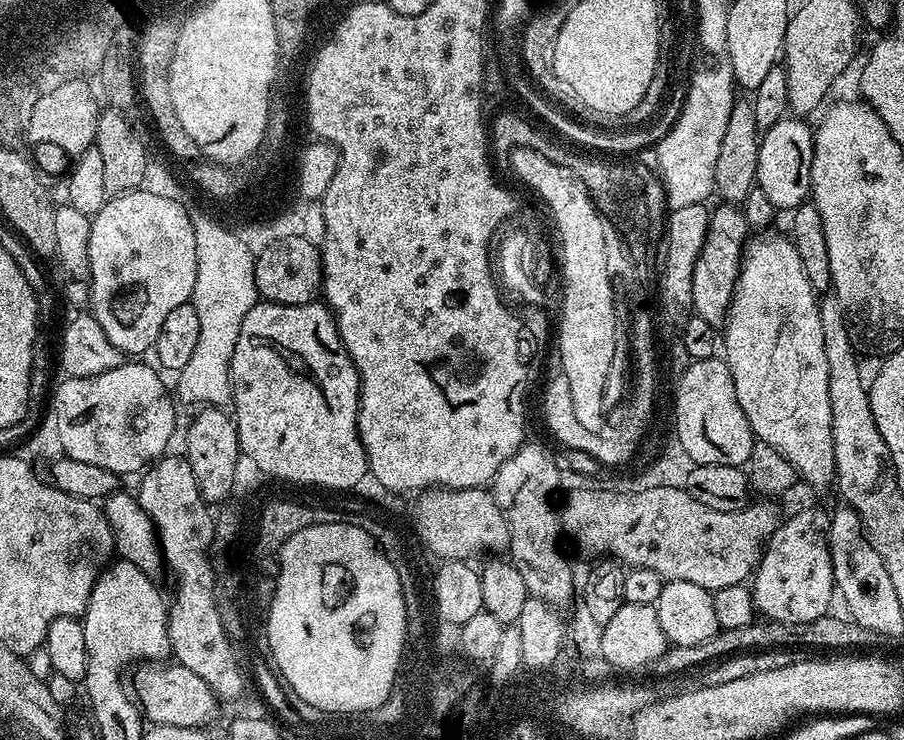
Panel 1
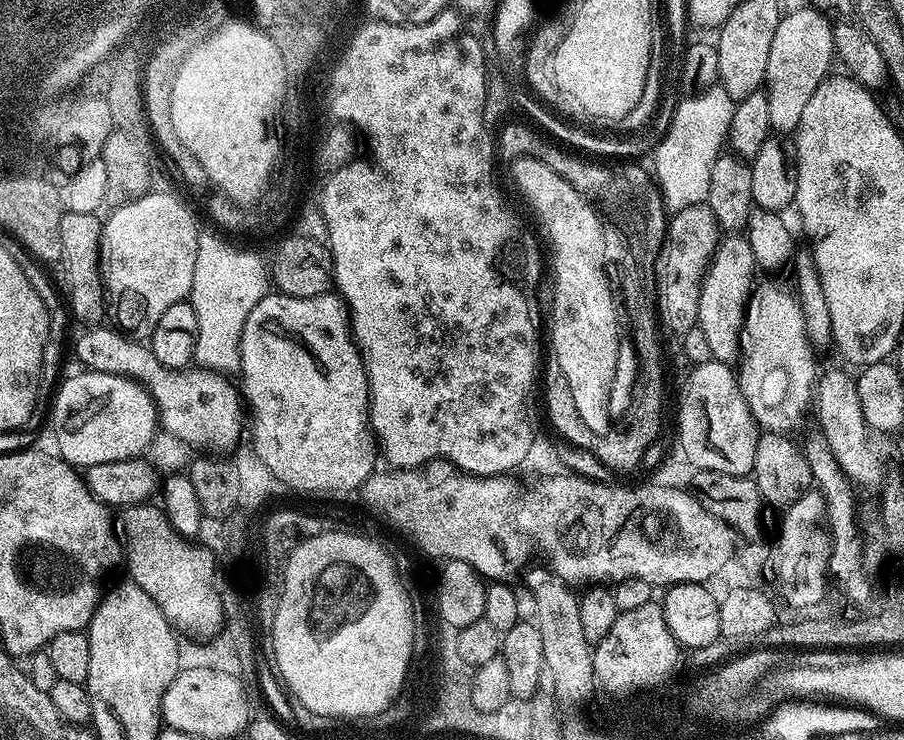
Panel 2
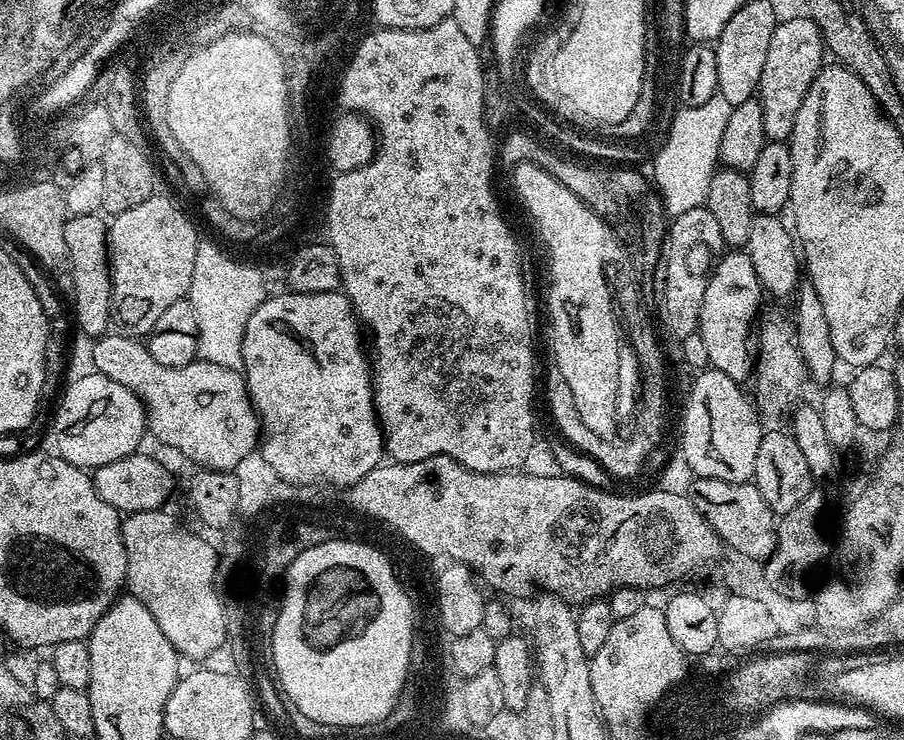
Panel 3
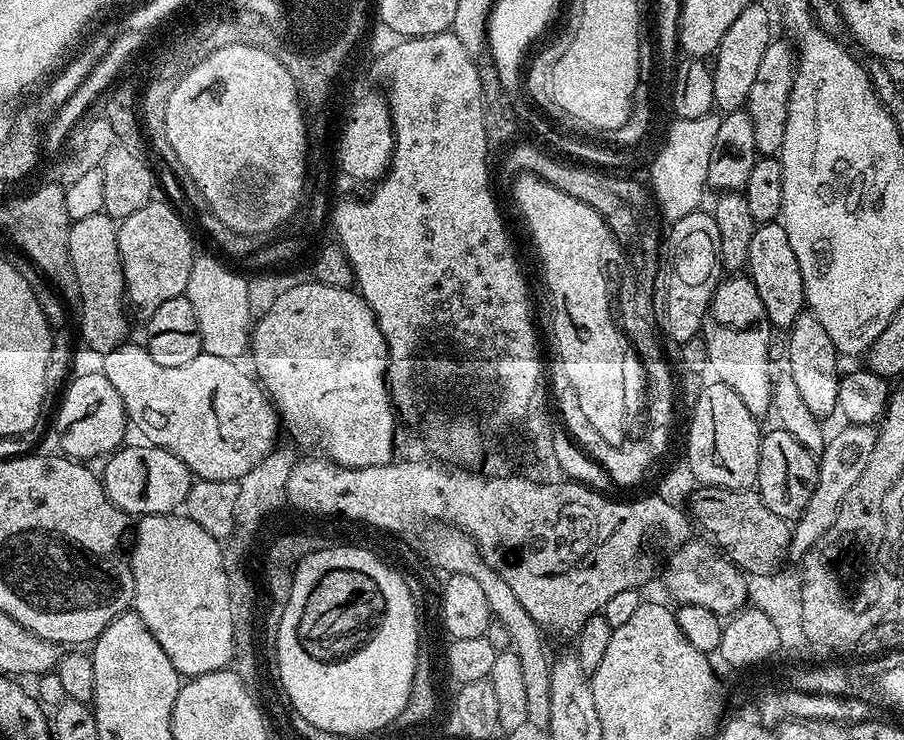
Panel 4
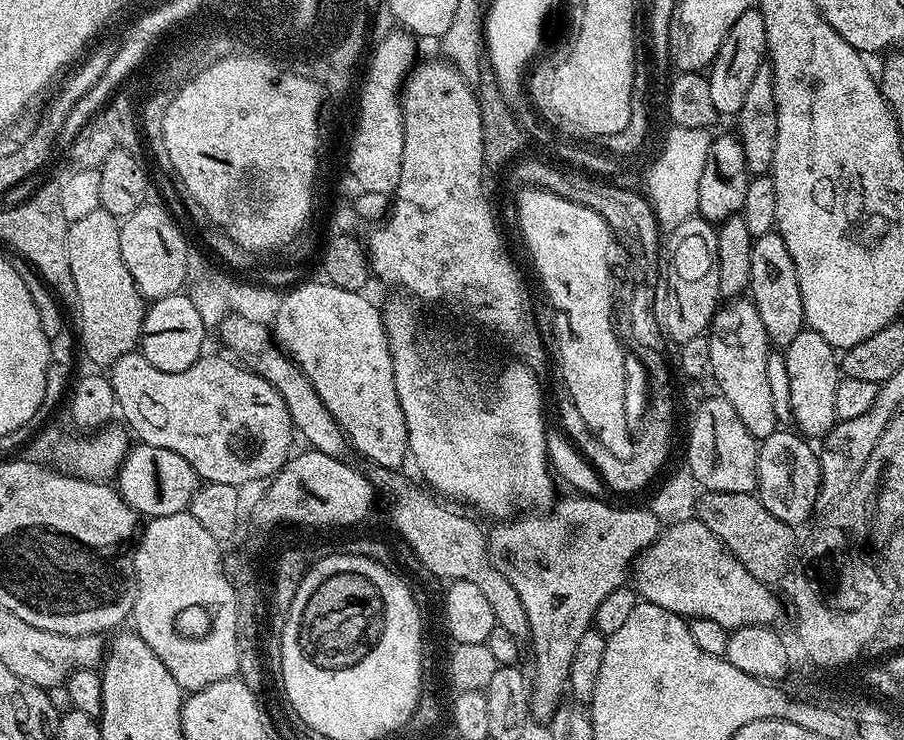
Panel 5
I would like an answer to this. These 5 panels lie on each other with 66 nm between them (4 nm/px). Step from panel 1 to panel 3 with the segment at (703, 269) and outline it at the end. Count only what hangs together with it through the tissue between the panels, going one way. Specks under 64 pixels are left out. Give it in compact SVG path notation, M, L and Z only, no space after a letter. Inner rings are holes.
M725 251L717 259L712 274L708 277L698 331L702 342L706 342L709 365L737 382L744 382L754 372L754 352L751 347L748 349L748 339L751 336L753 339L754 336L760 296L762 297L760 279L758 274L754 274L754 262L750 262L747 251Z

